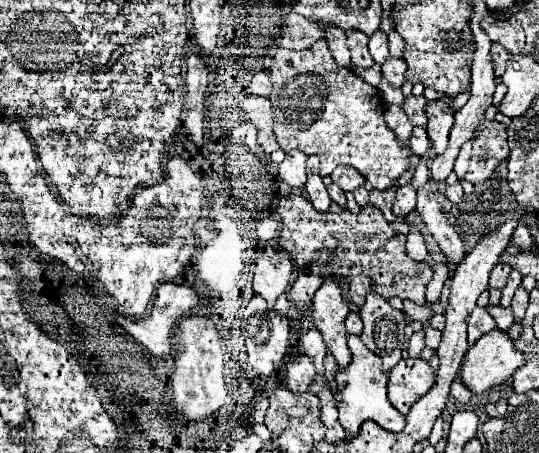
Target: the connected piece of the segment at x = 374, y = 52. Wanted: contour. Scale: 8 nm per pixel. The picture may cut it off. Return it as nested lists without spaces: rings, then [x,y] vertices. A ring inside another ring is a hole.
[[[377,30],[373,36],[369,36],[369,52],[377,64],[383,64],[389,58],[387,34],[383,30]]]

